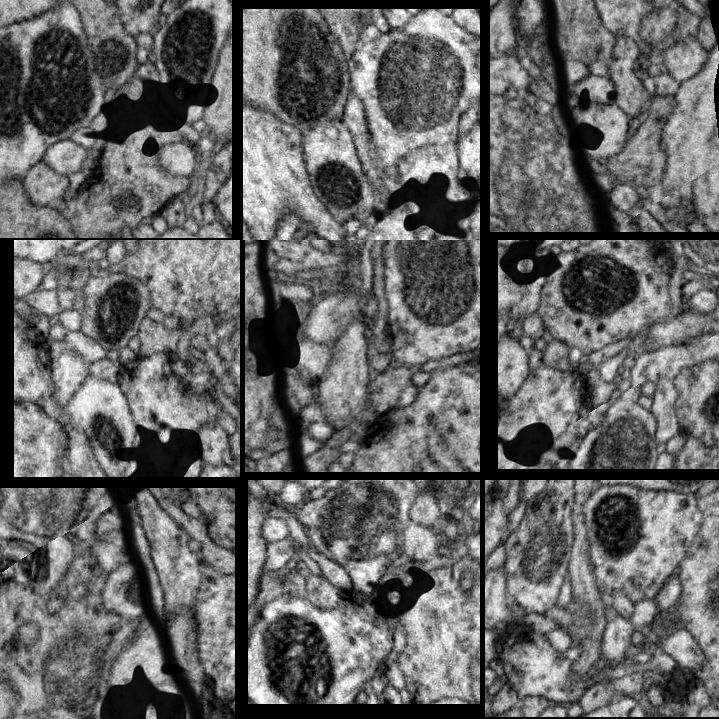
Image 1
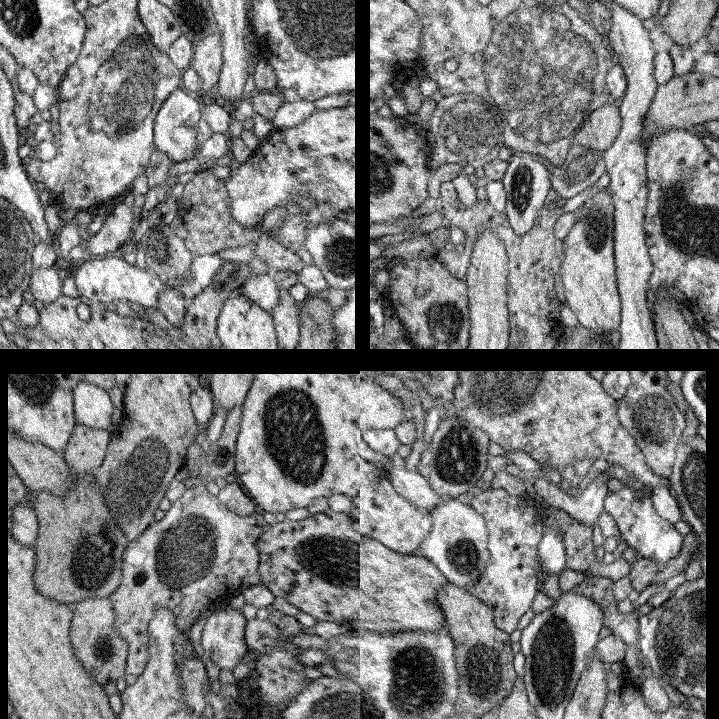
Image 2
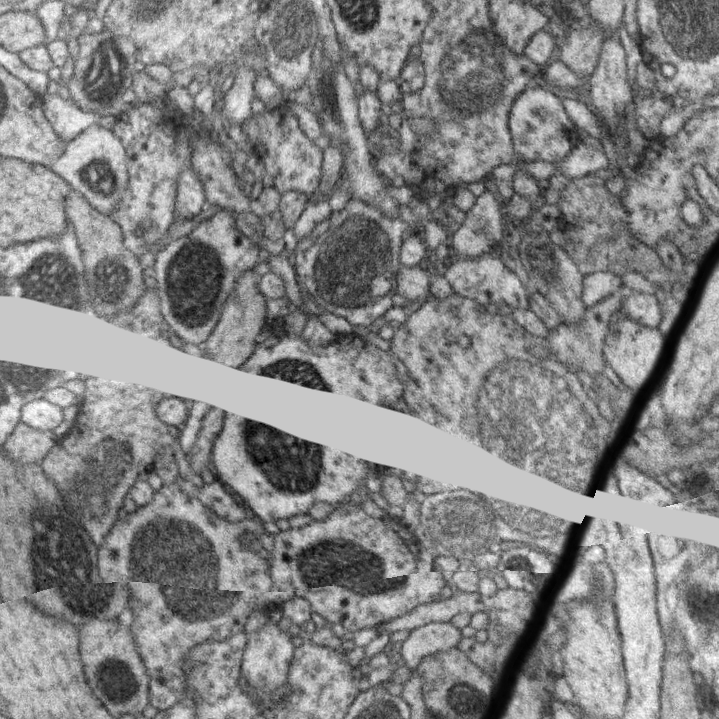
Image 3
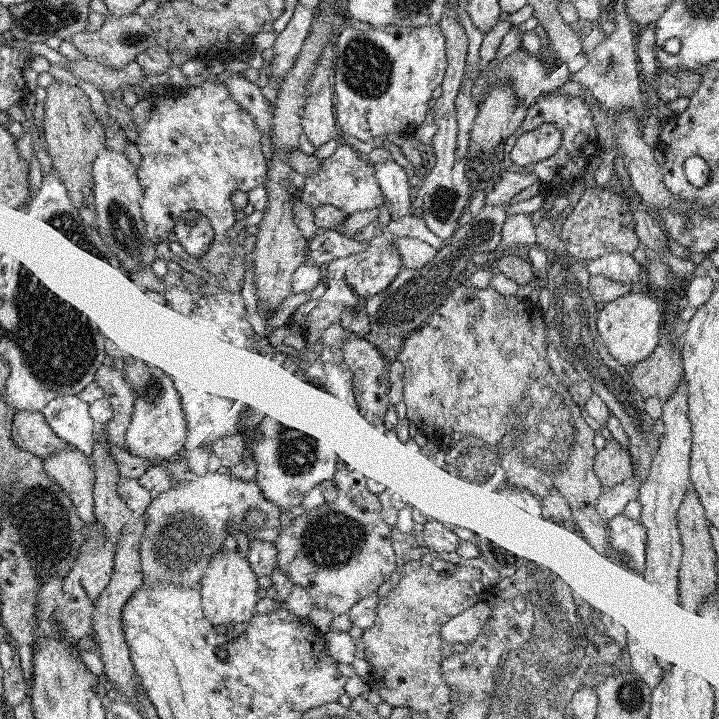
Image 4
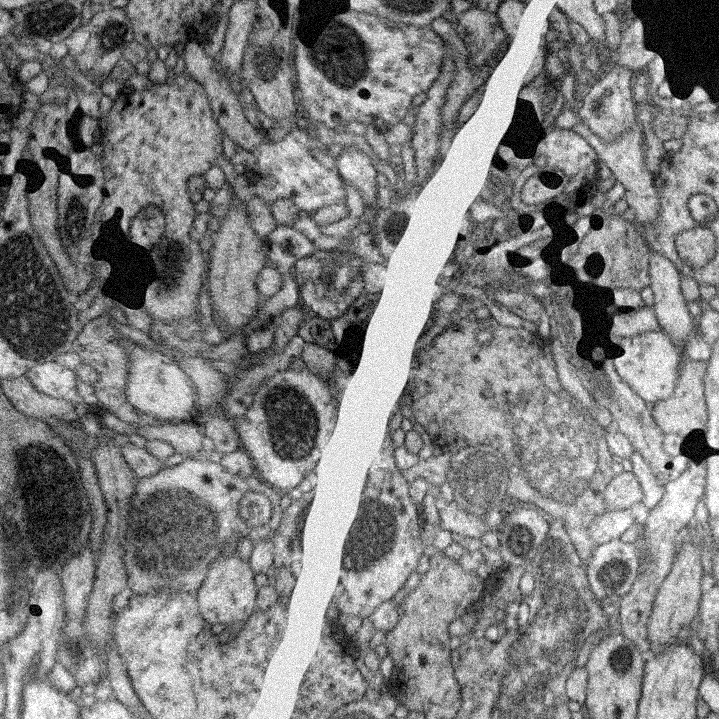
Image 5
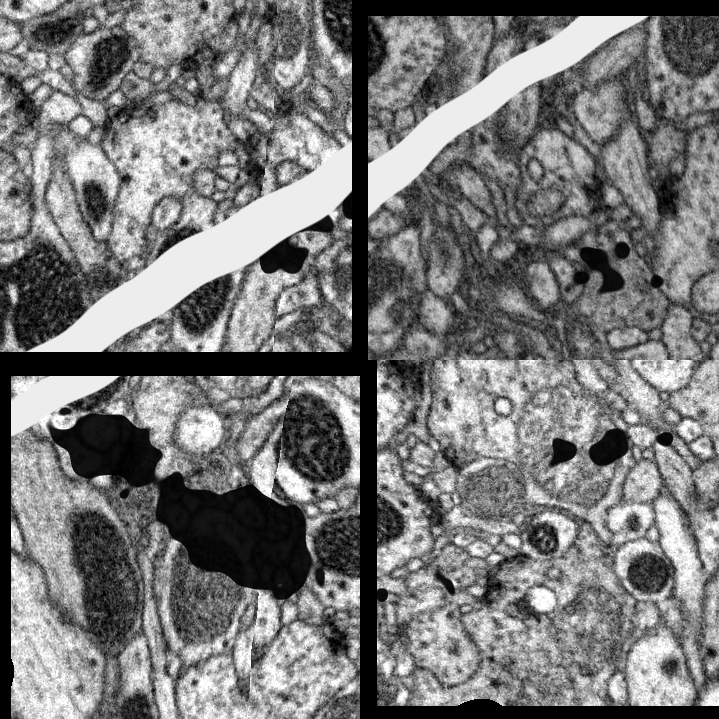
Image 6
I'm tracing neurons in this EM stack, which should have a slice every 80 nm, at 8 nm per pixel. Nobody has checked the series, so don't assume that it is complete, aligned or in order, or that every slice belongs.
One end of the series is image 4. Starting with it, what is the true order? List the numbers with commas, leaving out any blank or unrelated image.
4, 5, 6, 1, 3, 2

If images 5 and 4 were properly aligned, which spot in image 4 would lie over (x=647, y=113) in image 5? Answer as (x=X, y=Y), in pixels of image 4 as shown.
(x=652, y=71)

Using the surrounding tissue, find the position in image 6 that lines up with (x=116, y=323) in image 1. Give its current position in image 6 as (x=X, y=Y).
(x=101, y=79)

